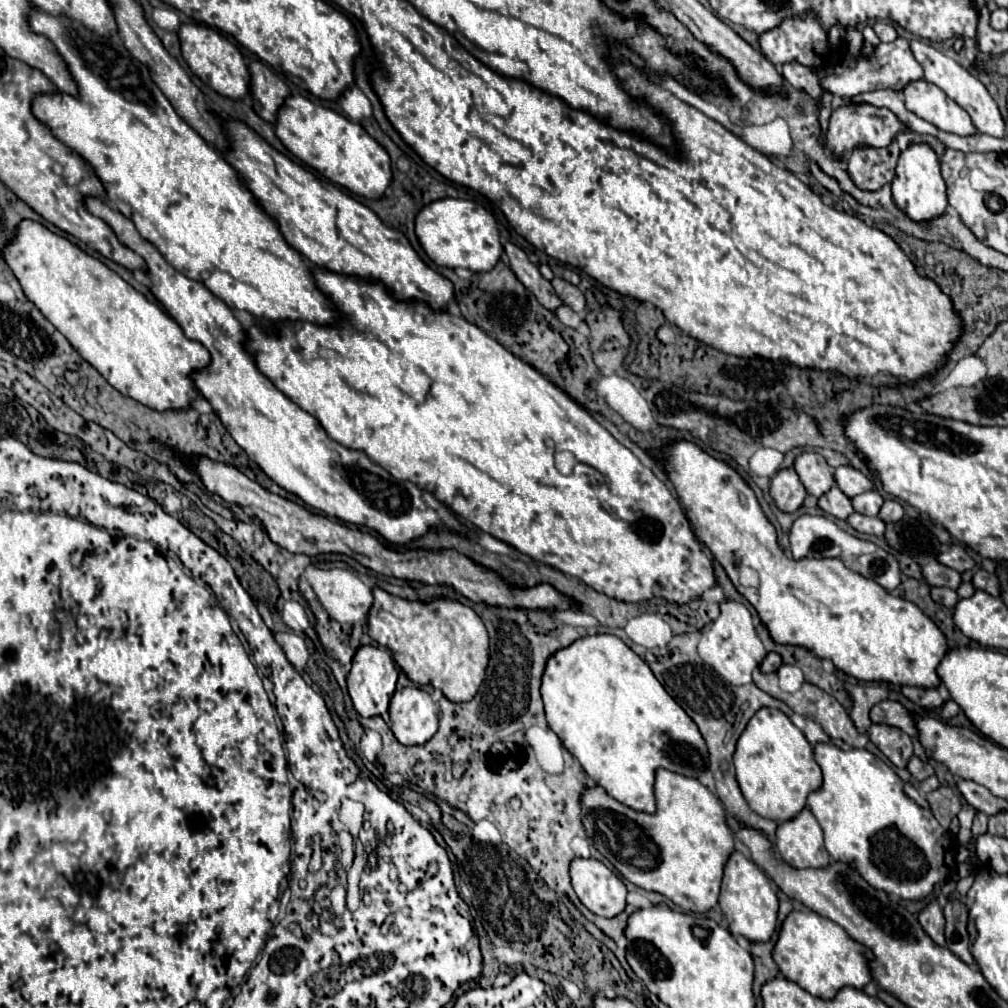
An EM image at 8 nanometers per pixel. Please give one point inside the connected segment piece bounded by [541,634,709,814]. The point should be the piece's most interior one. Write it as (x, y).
(601, 699)

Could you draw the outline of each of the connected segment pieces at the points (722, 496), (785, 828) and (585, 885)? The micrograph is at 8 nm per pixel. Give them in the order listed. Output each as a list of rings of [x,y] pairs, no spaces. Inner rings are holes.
[[[671,440],[663,448],[649,450],[655,464],[671,480],[677,490],[679,502],[693,526],[693,532],[701,544],[709,548],[715,560],[725,568],[733,586],[749,604],[759,612],[771,638],[777,644],[803,646],[815,652],[819,658],[827,658],[841,672],[857,680],[885,680],[891,684],[909,684],[921,688],[937,688],[939,678],[935,668],[947,652],[943,632],[911,602],[891,596],[875,580],[869,580],[857,572],[851,572],[837,558],[803,558],[791,560],[785,556],[777,542],[777,530],[765,516],[755,492],[727,462],[709,456],[691,440]],[[749,566],[759,574],[757,588],[745,588],[739,584],[739,568]]]
[[[809,808],[799,812],[795,820],[787,820],[777,828],[777,852],[791,868],[827,868],[829,854],[823,846],[823,830]]]
[[[575,858],[571,862],[571,882],[579,900],[597,916],[615,918],[627,906],[625,884],[595,858]]]

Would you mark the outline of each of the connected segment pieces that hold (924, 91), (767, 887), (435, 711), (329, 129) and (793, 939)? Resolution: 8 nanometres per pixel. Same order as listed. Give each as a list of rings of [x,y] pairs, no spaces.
[[[917,80],[915,84],[907,84],[903,94],[905,94],[907,110],[935,124],[939,130],[945,130],[957,136],[977,134],[977,128],[971,116],[967,116],[967,112],[935,84]]]
[[[735,851],[725,865],[718,904],[735,936],[743,936],[749,942],[769,942],[775,934],[779,912],[777,894],[771,888],[769,876],[740,852]]]
[[[401,688],[389,704],[391,730],[405,746],[425,744],[439,726],[439,706],[421,688]]]
[[[289,96],[275,124],[277,138],[303,164],[321,172],[327,180],[347,188],[351,194],[379,200],[393,180],[387,150],[359,124],[347,116],[311,102],[305,96]]]
[[[793,910],[783,922],[779,940],[773,952],[775,962],[779,964],[781,974],[799,984],[803,990],[819,996],[823,1000],[831,1000],[845,986],[853,986],[863,990],[871,980],[871,962],[875,960],[871,950],[863,944],[855,942],[841,926],[823,918],[815,912],[799,912]]]

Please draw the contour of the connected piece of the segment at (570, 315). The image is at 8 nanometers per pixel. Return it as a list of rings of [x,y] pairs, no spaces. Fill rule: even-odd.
[[[561,306],[561,308],[557,308],[555,314],[557,314],[557,318],[559,318],[565,326],[579,330],[579,322],[583,320],[583,314],[577,314],[577,312],[571,310],[569,306]]]

